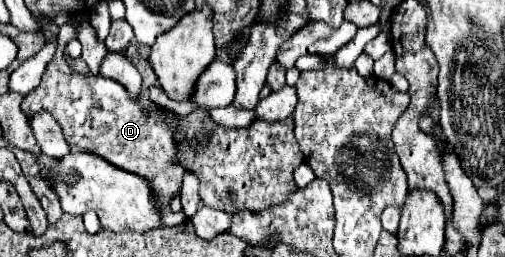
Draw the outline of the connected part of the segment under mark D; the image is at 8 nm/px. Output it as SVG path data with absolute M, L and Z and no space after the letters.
M59 42L59 54L47 66L41 84L23 98L21 110L31 116L39 110L51 110L55 120L65 132L65 140L73 154L91 152L99 154L109 164L137 174L149 182L155 206L165 210L175 196L181 194L181 182L185 170L175 162L175 126L167 126L161 116L161 108L147 96L129 98L129 94L105 76L75 74L63 58L63 42Z

